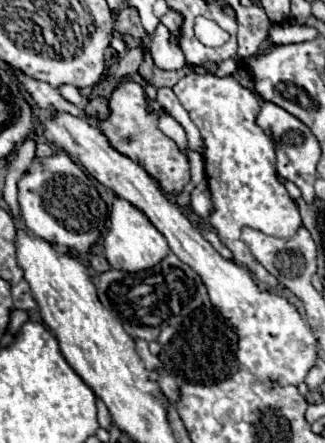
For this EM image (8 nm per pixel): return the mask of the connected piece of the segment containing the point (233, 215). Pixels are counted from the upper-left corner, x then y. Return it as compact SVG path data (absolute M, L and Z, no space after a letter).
M198 72L184 76L174 86L174 92L204 138L206 176L214 202L210 224L216 228L222 244L230 248L234 260L248 266L256 280L278 292L286 292L286 288L252 258L250 248L240 240L242 228L246 226L276 238L292 238L302 226L296 202L290 198L284 184L278 182L274 142L256 124L260 110L258 94L244 88L232 74L220 78Z

